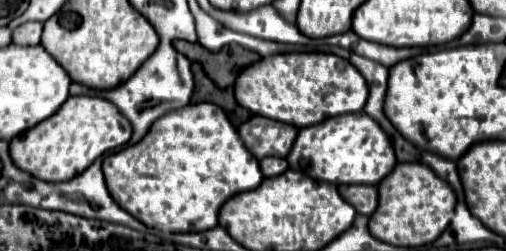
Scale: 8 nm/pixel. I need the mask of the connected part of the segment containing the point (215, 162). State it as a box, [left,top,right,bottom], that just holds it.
[102,102,264,232]

